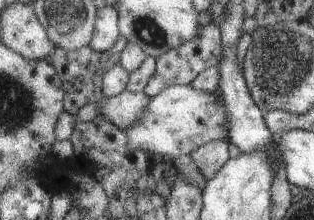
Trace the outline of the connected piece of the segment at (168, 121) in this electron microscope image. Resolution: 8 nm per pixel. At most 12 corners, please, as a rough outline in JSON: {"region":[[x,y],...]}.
{"region":[[172,85],[123,132],[170,161],[226,139],[212,92]]}

